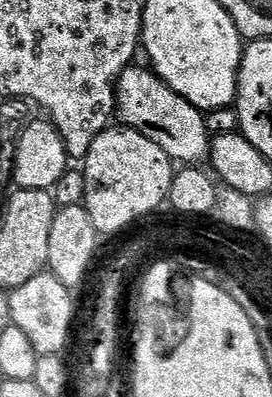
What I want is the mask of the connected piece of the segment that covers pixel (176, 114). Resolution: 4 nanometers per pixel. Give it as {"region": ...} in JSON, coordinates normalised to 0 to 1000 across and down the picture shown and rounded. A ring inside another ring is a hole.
{"region":[[[482,169],[434,191],[426,227],[426,295],[467,325],[522,335],[574,370],[588,370],[643,411],[743,411],[768,398],[779,332],[757,317],[746,277],[691,249],[647,239],[618,209],[585,199],[548,171]],[[669,406],[669,408],[665,408]]]}

